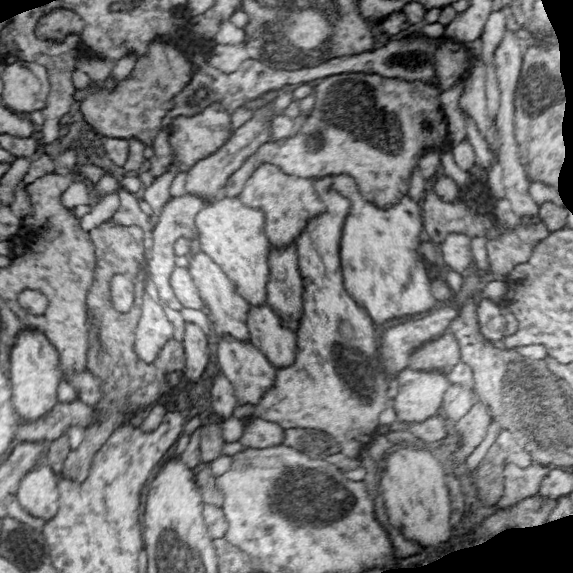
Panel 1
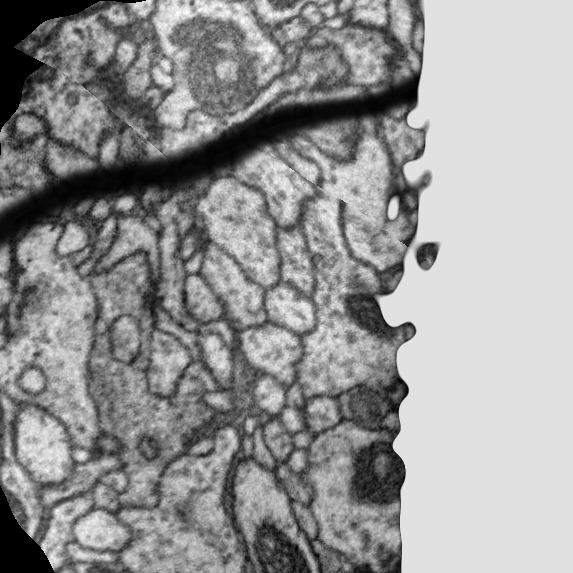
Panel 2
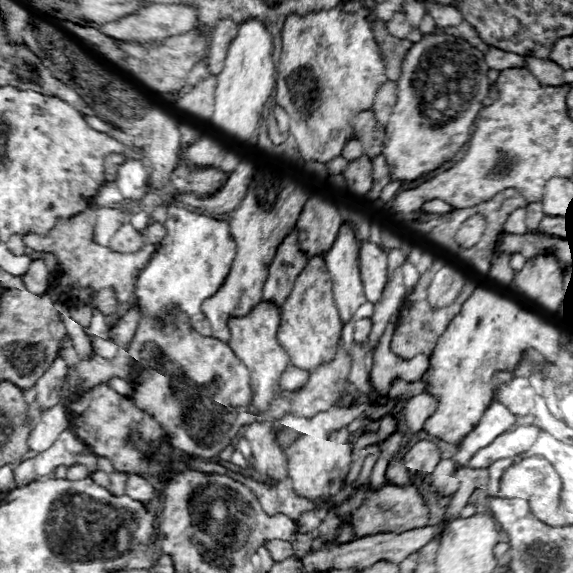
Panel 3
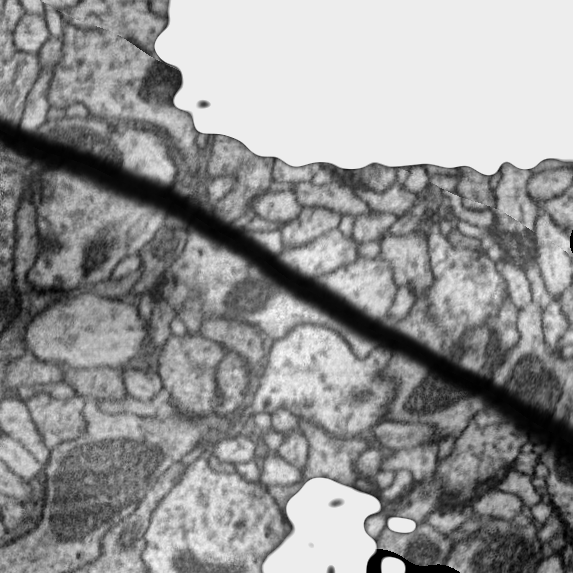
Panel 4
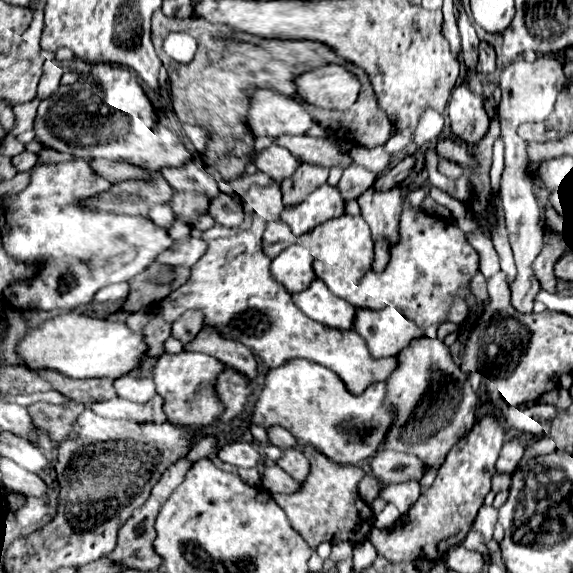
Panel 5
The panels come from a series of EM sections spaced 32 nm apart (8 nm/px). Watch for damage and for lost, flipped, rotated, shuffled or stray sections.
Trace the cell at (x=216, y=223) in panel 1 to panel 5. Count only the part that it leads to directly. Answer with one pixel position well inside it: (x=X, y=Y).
(x=340, y=252)

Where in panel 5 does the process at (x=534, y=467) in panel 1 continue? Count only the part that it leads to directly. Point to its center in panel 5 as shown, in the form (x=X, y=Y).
(x=12, y=418)

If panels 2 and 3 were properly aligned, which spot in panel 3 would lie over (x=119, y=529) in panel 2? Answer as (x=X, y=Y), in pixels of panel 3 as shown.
(x=551, y=187)

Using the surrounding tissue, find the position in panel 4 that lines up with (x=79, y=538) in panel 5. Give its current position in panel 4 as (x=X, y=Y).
(x=66, y=548)

